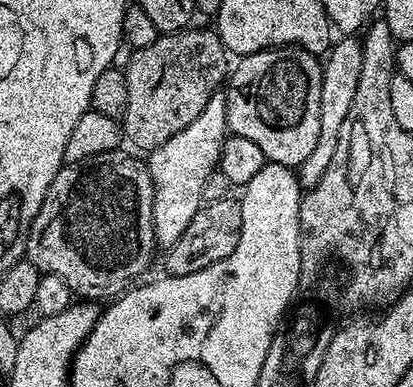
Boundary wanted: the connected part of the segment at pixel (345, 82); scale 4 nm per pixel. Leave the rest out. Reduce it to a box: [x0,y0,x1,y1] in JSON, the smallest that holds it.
[298,34,364,190]

